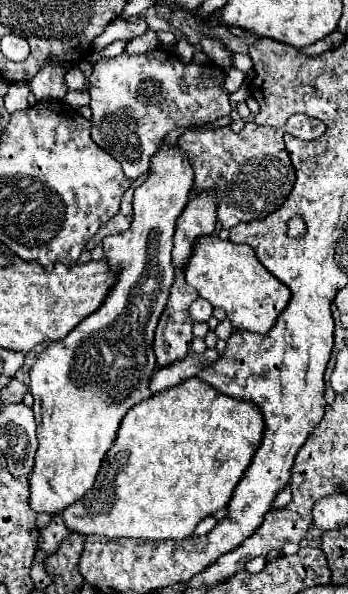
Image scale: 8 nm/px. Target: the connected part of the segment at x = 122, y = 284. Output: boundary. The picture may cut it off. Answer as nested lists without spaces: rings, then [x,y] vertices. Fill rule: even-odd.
[[[164,144],[152,158],[150,170],[152,174],[148,180],[134,192],[132,226],[124,234],[102,240],[104,258],[108,260],[110,270],[116,272],[114,286],[108,290],[102,306],[84,318],[64,340],[50,342],[30,370],[30,392],[34,396],[32,408],[38,422],[38,450],[30,474],[30,506],[34,512],[58,514],[68,504],[82,498],[84,492],[94,486],[102,458],[112,446],[124,414],[134,404],[152,396],[148,380],[156,368],[152,350],[154,330],[174,282],[174,268],[170,262],[172,236],[176,220],[190,200],[194,174],[186,154],[180,148],[168,148]]]

